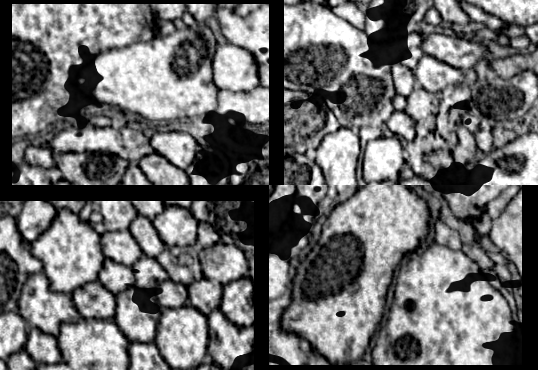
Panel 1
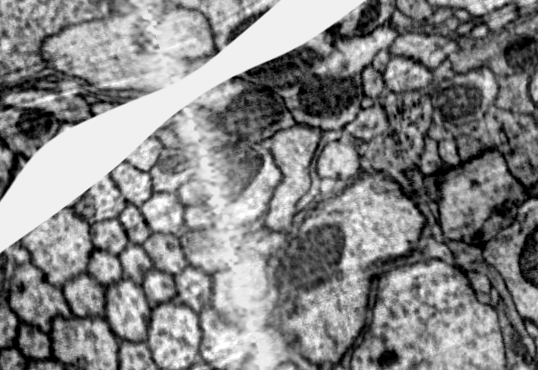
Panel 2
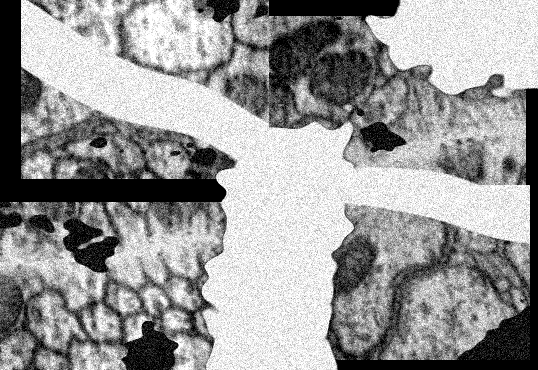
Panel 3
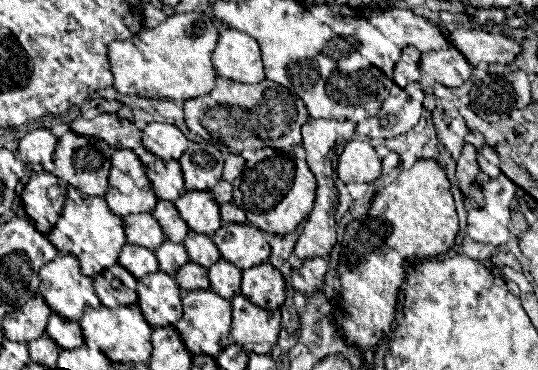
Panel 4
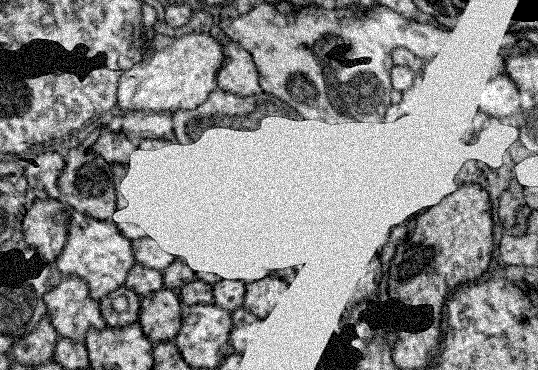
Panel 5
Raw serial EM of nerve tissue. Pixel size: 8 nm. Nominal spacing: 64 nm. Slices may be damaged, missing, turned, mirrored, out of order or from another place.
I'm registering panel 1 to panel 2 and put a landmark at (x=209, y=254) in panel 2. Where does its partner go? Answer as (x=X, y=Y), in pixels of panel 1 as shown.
(x=223, y=268)

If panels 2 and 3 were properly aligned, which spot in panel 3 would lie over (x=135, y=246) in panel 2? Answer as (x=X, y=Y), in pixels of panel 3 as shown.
(x=152, y=286)

